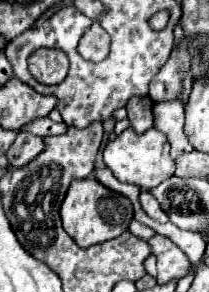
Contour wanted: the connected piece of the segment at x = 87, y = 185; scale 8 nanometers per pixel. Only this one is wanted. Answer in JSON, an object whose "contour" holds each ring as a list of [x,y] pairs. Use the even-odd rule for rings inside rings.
{"contour":[[[89,176],[83,180],[75,180],[69,186],[67,196],[61,204],[61,220],[63,220],[65,232],[81,248],[89,248],[93,244],[103,244],[123,234],[133,220],[133,206],[125,196],[101,186],[93,176]]]}

